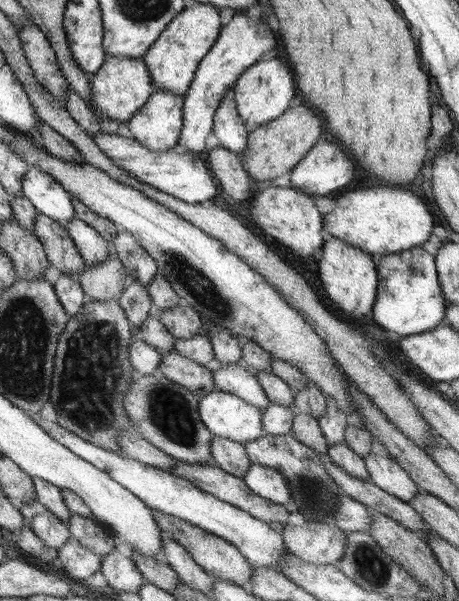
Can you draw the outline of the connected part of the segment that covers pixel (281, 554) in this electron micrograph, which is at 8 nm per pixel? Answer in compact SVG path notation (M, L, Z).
M40 414L33 416L36 423L46 433L50 434L50 437L62 443L62 445L68 450L73 451L78 457L85 458L86 461L93 463L98 469L105 470L110 477L113 477L130 493L136 495L149 508L157 509L166 515L180 518L182 521L186 521L231 543L241 551L241 554L253 567L269 567L276 571L281 569L281 565L285 562L287 549L285 548L281 533L276 532L268 524L252 518L252 515L214 497L214 495L207 491L202 491L202 489L196 487L191 481L174 475L172 471L162 471L157 467L144 465L124 455L106 451L70 433L64 427L60 427L58 423L44 419Z

